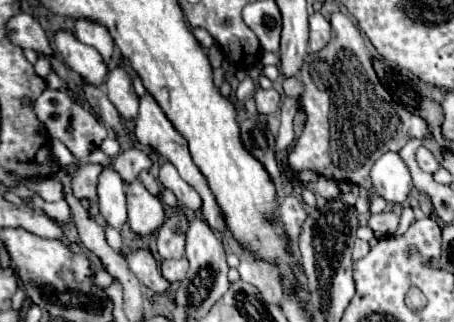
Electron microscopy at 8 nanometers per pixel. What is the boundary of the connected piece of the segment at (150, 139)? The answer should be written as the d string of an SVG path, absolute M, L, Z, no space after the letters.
M145 94L145 96L139 98L139 116L137 116L137 120L135 120L135 136L137 136L139 144L153 148L155 152L159 152L163 158L167 158L167 160L177 168L179 176L183 176L183 180L187 180L187 184L191 184L191 186L199 192L199 196L203 198L203 208L201 208L201 212L203 212L203 218L207 220L207 224L209 224L213 230L217 230L217 232L229 236L227 226L223 224L223 214L219 212L219 206L215 204L215 196L211 196L211 190L207 188L207 180L203 180L203 174L199 172L199 168L197 168L197 166L193 164L193 160L191 160L189 148L187 148L187 140L183 140L183 136L179 136L179 132L175 132L173 124L167 120L167 116L165 116L163 110L159 108L159 104L157 104L157 102L153 100L153 96L149 96L149 94Z

